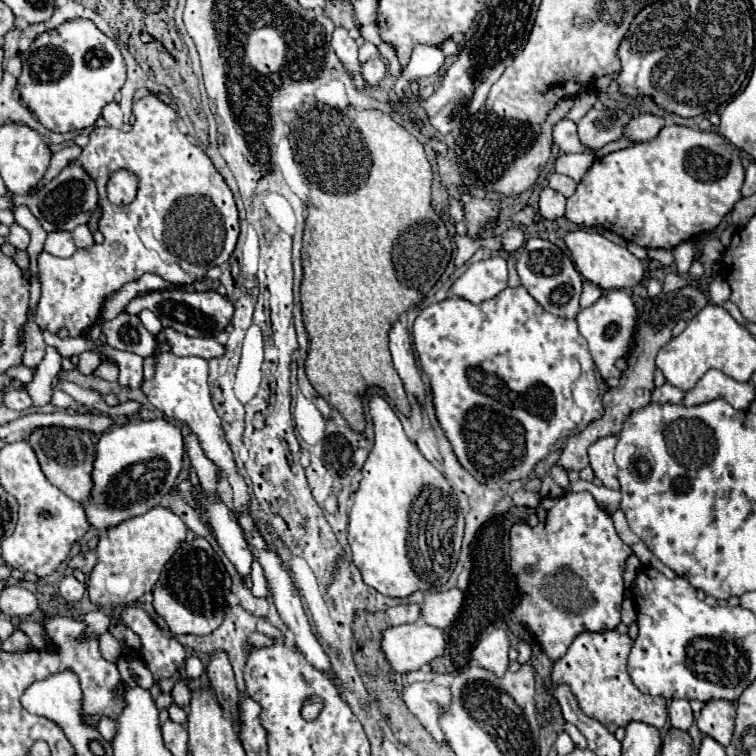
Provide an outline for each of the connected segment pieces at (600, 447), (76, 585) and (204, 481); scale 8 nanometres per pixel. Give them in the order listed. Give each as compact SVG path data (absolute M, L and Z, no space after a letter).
M606 436L606 438L594 442L588 448L590 466L592 466L594 474L602 480L602 484L606 488L612 488L612 490L618 490L620 488L618 478L616 478L618 468L616 468L616 462L614 462L616 442L618 442L618 436Z
M66 576L62 582L60 582L60 596L66 600L66 602L76 602L76 600L80 600L82 596L84 596L84 592L86 592L86 588L84 588L84 584L80 584L74 576Z
M188 434L186 436L186 452L190 456L190 462L192 462L192 468L196 470L196 476L200 480L200 486L204 492L208 494L214 494L216 492L216 484L218 484L218 478L216 478L216 466L204 456L200 444L198 444L198 438L196 434Z

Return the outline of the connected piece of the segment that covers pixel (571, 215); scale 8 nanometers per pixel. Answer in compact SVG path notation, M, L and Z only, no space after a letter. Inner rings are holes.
M672 124L664 126L652 142L642 142L632 148L596 158L592 168L580 180L576 192L566 200L564 216L578 226L602 226L628 242L636 242L642 248L672 250L700 232L716 230L722 218L742 198L742 184L744 168L740 164L740 152L736 146L716 132L702 132Z

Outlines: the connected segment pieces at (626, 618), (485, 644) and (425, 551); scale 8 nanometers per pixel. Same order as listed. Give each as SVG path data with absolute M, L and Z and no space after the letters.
M626 598L626 600L622 602L622 622L624 622L626 626L630 626L634 620L636 620L636 608L634 608L634 602L632 602L630 598Z
M494 630L492 634L484 636L472 650L472 658L486 670L494 672L498 678L508 670L508 650L510 638L506 630Z
M370 398L370 416L374 420L374 448L362 468L360 488L354 494L348 544L352 548L352 562L358 566L362 580L368 586L390 598L408 598L418 590L434 590L448 582L460 554L464 516L444 474L420 454L414 442L406 438L398 416L384 398Z

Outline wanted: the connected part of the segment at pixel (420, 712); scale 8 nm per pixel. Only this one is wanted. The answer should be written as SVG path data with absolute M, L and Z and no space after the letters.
M434 682L410 684L404 688L404 702L436 742L446 742L446 736L438 724L438 716L440 712L448 710L448 704L452 704L448 686L438 686Z

